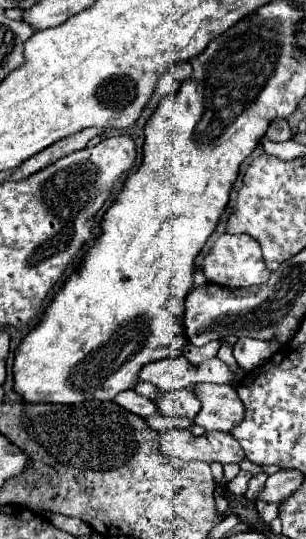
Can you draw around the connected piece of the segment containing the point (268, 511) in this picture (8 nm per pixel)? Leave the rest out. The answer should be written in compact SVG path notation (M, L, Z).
M261 500L256 501L257 511L259 511L259 515L263 517L264 521L268 521L270 523L278 516L279 506L275 503L267 503Z

